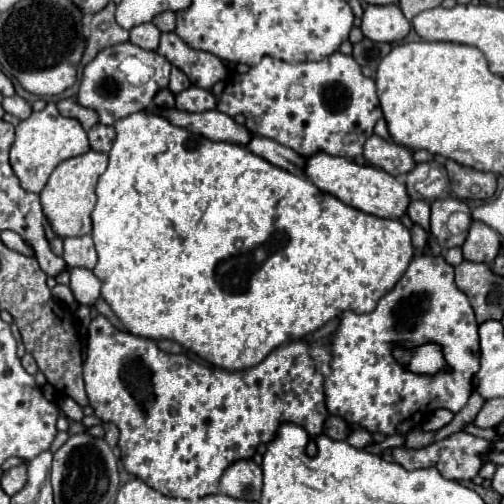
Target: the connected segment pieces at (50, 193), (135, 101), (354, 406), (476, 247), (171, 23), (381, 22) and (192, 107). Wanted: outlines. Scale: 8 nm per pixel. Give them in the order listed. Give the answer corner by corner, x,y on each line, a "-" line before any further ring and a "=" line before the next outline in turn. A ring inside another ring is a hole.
87,151
79,157
71,157
55,167
45,189
41,191
43,213
51,225
51,229
59,237
79,237
91,233
91,211
95,207
95,185
107,167
107,155
97,151
=
119,43
119,45
113,45
113,47
105,47
105,51
99,51
97,57
85,65
83,69
83,75
81,75
81,81
79,81
79,91
77,91
77,103
81,107
87,107
87,109
93,109
97,115
99,115
99,123
103,125
113,125
117,119
123,119
131,113
137,113
137,111
143,111
147,107
153,105
153,97
165,89
169,85
169,73
171,73
171,63
155,53
155,51
145,51
133,43
-
129,55
135,55
139,57
145,65
151,65
155,69
155,75
145,83
145,85
131,85
125,77
125,73
119,71
119,63
129,57
=
419,255
411,261
405,275
397,281
397,285
379,299
377,309
365,315
355,311
345,311
341,315
339,329
331,335
329,349
333,353
331,375
325,377
325,403
331,415
343,417
347,423
357,423
371,433
383,435
405,435
409,429
421,425
429,413
435,409
449,409
453,413
461,411
473,391
473,375
477,373
477,321
471,309
471,303
463,291
457,289
453,281
453,267
443,257
-
395,343
405,345
421,345
421,343
439,343
443,347
443,355
447,359
449,371
441,371
435,377
413,375
405,371
391,355
391,347
=
473,221
463,245
463,257
473,263
493,263
497,251
501,251
499,233
481,221
=
165,11
165,13
157,15
157,17
153,19
153,23
155,23
155,27
157,27
159,31
163,31
163,33
175,31
175,13
171,13
171,11
=
367,5
361,31
375,43
399,43
411,31
411,23
395,5
=
189,87
181,91
175,99
177,99
177,109
189,113
203,113
217,107
217,99
211,95
211,91
201,87

